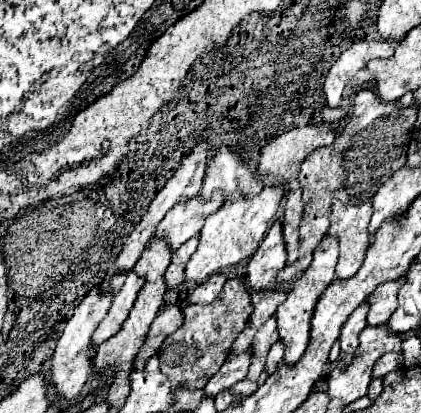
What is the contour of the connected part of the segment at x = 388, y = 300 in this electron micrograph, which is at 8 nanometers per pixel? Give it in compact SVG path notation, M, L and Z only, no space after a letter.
M399 278L395 282L385 282L379 284L369 296L369 314L367 314L367 324L369 326L383 326L391 318L391 314L397 310L397 292L403 286L405 278Z

